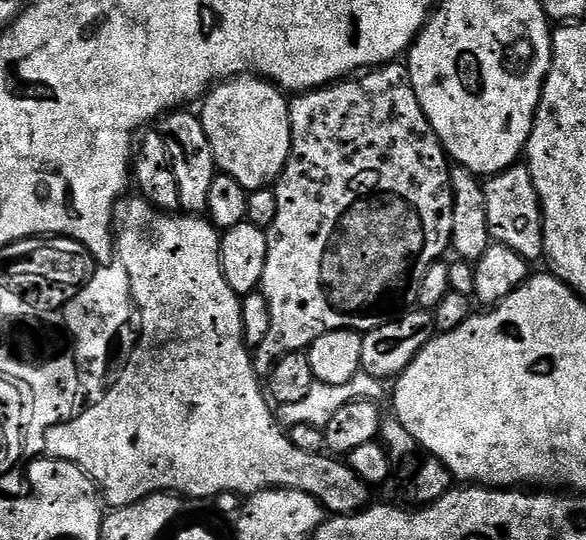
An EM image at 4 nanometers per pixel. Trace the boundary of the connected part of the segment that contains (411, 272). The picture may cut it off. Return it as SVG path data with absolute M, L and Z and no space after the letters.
M405 63L383 64L373 70L363 71L353 78L328 84L325 88L303 92L295 95L289 101L289 106L290 153L286 169L282 171L276 185L278 193L276 222L268 229L270 249L264 264L264 278L260 285L262 296L268 302L272 313L272 327L268 330L268 338L264 338L254 356L254 368L262 378L269 377L272 365L281 356L286 356L290 352L306 352L310 344L316 342L316 338L332 330L352 330L365 334L405 316L417 305L420 282L424 282L424 274L428 274L431 266L445 257L442 255L451 247L452 238L454 209L454 195L450 189L452 164L420 106L420 98L416 98L416 90L412 90L410 69Z

